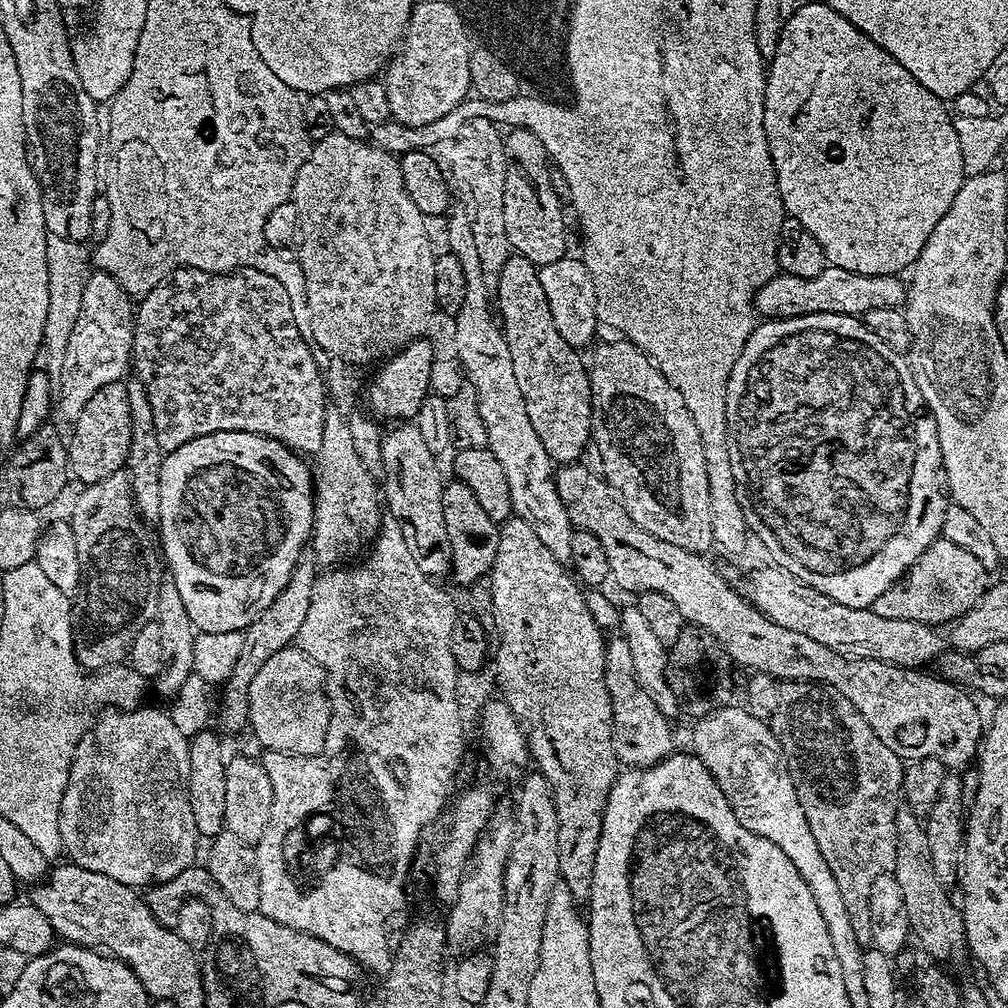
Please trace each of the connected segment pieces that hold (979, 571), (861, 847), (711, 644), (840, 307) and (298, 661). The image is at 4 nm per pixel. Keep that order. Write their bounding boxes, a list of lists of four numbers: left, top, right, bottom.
[[871,538,990,626],[770,680,905,946],[666,627,734,717],[755,266,906,320],[248,646,330,756]]

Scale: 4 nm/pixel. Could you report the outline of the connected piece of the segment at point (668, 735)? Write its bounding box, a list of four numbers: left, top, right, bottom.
[604,638,673,769]

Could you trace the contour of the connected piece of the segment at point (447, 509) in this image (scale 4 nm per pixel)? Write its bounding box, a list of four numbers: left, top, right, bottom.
[442,479,500,586]

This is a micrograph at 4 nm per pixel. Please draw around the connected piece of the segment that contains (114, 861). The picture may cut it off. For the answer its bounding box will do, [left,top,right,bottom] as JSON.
[60,706,198,890]

